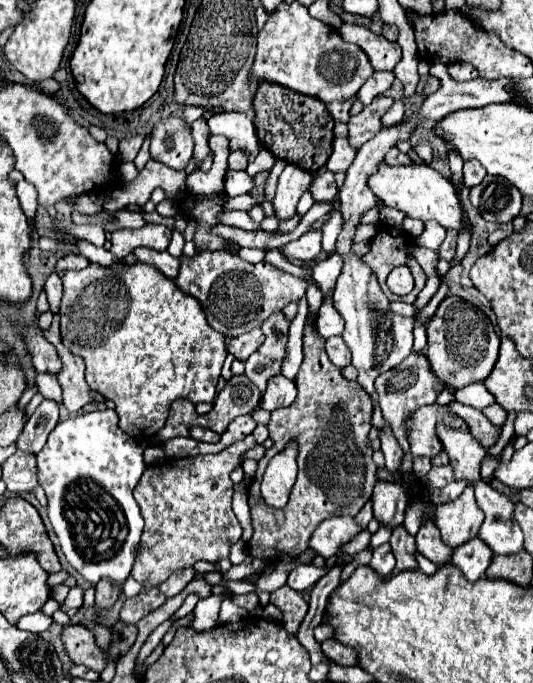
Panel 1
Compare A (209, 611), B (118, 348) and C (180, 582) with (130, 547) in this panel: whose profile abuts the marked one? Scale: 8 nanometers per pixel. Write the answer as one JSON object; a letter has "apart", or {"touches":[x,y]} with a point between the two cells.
{"A":"apart","B":{"touches":[122,428]},"C":"apart"}

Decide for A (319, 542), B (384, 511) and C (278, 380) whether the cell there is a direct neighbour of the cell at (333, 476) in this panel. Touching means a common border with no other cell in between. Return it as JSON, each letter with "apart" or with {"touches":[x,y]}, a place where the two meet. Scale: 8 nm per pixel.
{"A":{"touches":[325,519]},"B":{"touches":[372,490]},"C":{"touches":[293,401]}}

